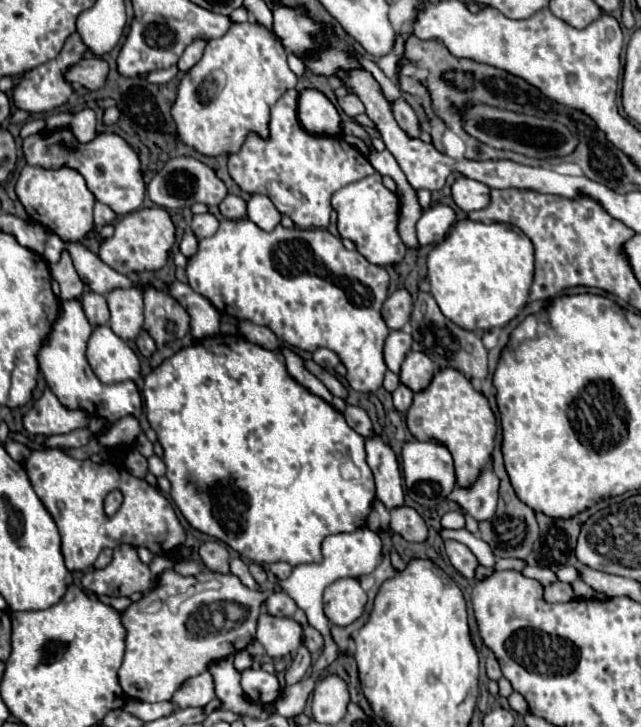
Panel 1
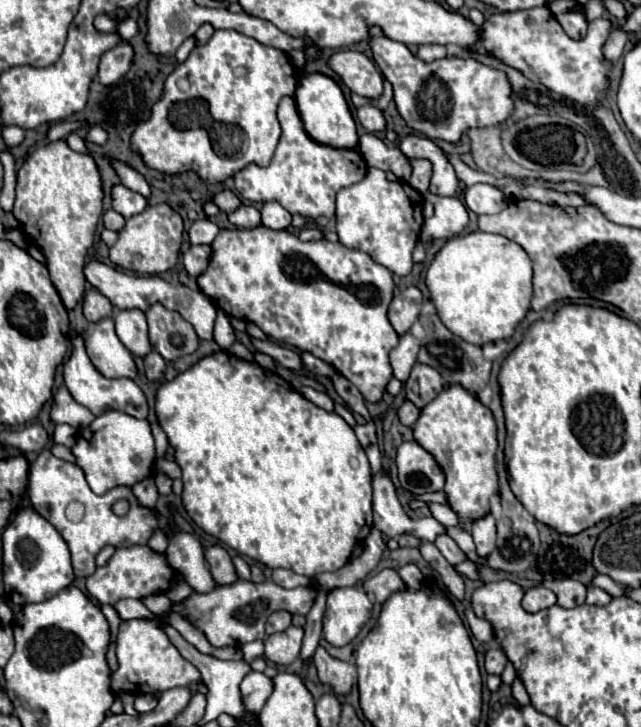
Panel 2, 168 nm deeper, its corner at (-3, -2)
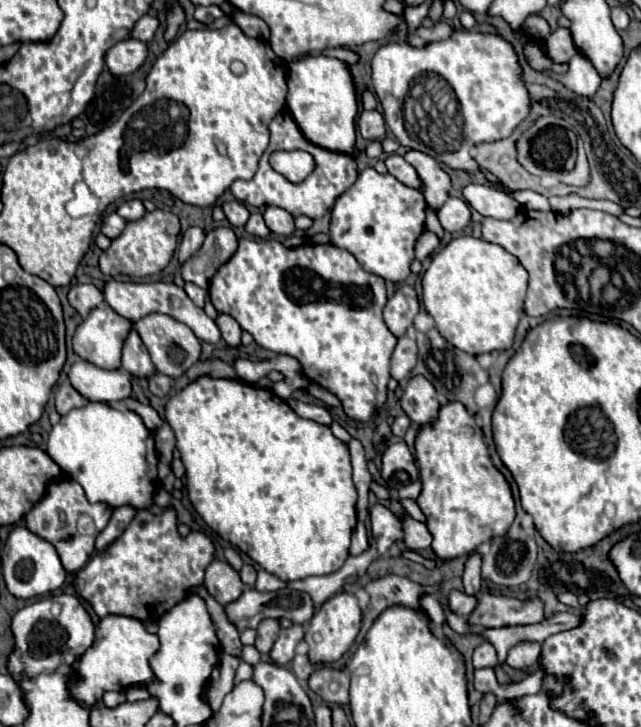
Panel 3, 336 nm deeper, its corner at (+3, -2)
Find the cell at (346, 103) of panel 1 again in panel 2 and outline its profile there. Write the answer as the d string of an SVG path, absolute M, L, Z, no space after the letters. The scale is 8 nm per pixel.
M372 105L358 107L358 109L356 109L356 117L358 117L358 121L362 123L362 127L368 129L370 133L382 131L384 125L386 125L386 121L384 121L384 117L382 117L382 111L376 109L376 107L372 107Z

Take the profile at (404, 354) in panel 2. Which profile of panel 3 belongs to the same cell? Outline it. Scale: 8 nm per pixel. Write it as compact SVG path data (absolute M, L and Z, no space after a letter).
M400 337L398 345L394 349L392 355L392 377L396 381L402 381L410 375L410 371L414 369L418 359L418 349L416 349L416 341L412 341L410 337Z

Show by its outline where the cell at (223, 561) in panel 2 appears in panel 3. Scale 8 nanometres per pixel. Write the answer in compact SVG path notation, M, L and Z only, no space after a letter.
M212 561L208 565L204 587L220 605L236 601L244 591L238 571L234 571L226 561Z

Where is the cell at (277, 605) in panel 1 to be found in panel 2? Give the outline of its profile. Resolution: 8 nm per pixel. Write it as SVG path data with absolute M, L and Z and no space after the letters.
M274 611L268 621L266 621L266 633L276 633L276 631L284 631L292 625L292 615L288 611Z

